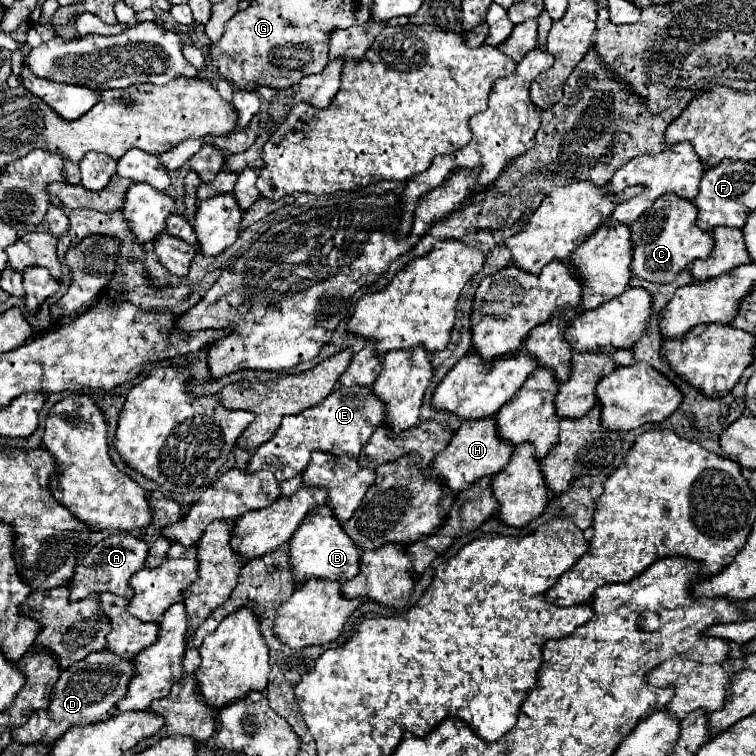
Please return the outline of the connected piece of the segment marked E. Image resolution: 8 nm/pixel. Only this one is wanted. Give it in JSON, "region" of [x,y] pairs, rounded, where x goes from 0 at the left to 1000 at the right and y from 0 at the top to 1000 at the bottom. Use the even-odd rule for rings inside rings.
{"region":[[[464,511],[464,513],[443,513],[425,534],[401,542],[390,550],[377,550],[369,569],[358,582],[345,587],[327,611],[327,624],[335,627],[340,622],[356,622],[364,627],[364,635],[372,640],[396,624],[411,608],[411,598],[433,598],[438,603],[464,603],[472,606],[478,593],[491,579],[493,569],[507,561],[509,540],[507,532],[493,521],[488,511]]]}

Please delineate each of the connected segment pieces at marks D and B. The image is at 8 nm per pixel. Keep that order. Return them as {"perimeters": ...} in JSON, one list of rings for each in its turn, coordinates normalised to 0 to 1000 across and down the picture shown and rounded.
{"perimeters":[[[[142,860],[118,865],[112,873],[94,878],[83,886],[67,915],[65,939],[52,939],[38,947],[38,952],[15,968],[17,979],[25,984],[70,984],[73,976],[81,976],[94,960],[115,960],[126,955],[144,952],[155,942],[155,929],[165,921],[168,905],[176,894],[176,876],[163,873]]],[[[419,669],[414,672],[398,690],[396,701],[382,714],[382,733],[385,733],[385,757],[390,762],[390,772],[401,772],[411,765],[430,765],[430,767],[464,767],[475,757],[475,733],[478,728],[462,714],[451,690],[443,688],[438,672]]]]}

